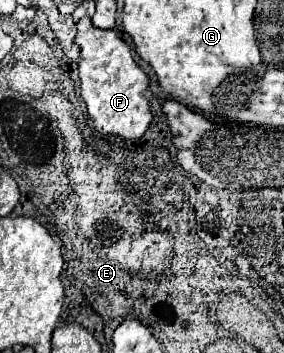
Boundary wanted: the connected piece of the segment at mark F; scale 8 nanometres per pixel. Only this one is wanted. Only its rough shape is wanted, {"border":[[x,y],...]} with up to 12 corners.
{"border":[[78,22],[80,96],[102,134],[140,140],[150,78],[114,30]]}

